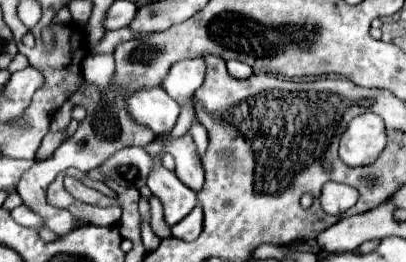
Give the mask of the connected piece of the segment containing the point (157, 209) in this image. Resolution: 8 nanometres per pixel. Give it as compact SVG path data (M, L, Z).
M152 195L149 199L150 205L150 225L153 227L153 231L155 231L155 235L159 237L159 239L165 239L165 237L169 237L171 235L171 231L169 231L169 227L167 227L167 223L164 220L163 214L163 206L159 199Z

